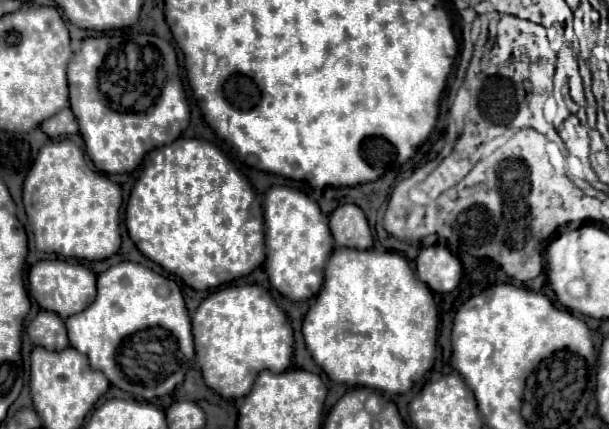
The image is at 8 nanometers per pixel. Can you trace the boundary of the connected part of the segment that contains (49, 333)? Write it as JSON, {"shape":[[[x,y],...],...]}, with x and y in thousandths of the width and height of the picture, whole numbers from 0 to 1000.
{"shape":[[[66,723],[62,737],[46,755],[43,779],[59,807],[69,807],[76,816],[99,821],[99,816],[105,816],[112,807],[108,760],[99,746],[99,737],[92,737],[89,727]]]}

